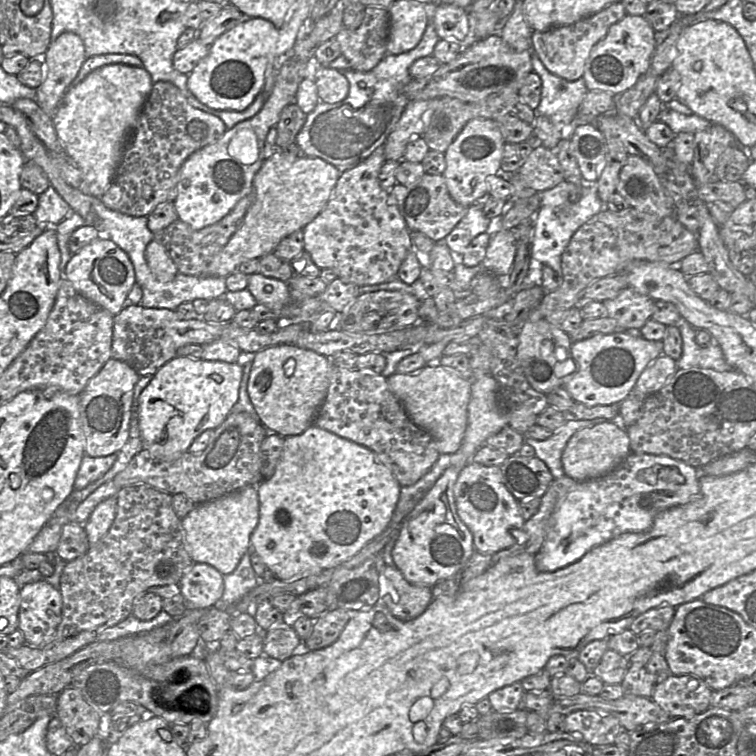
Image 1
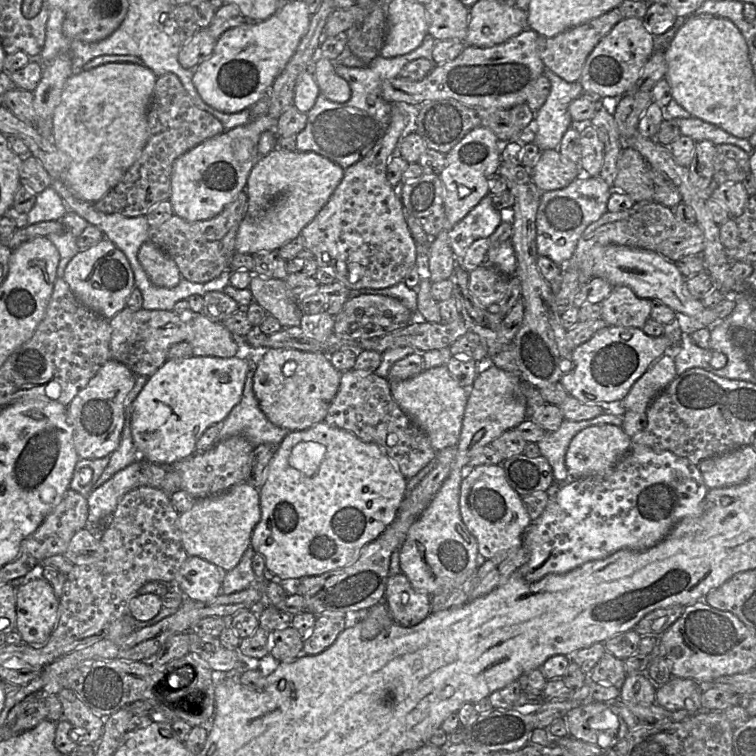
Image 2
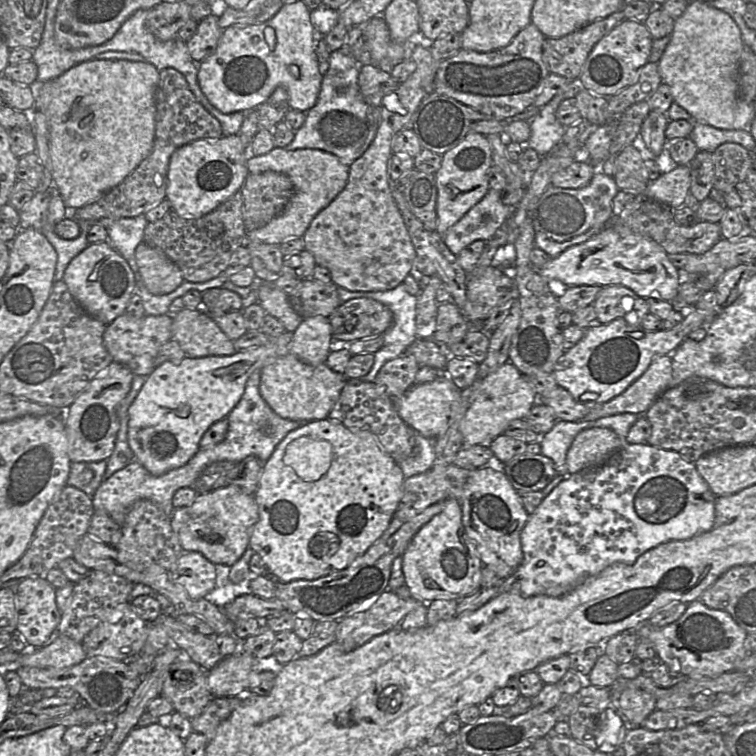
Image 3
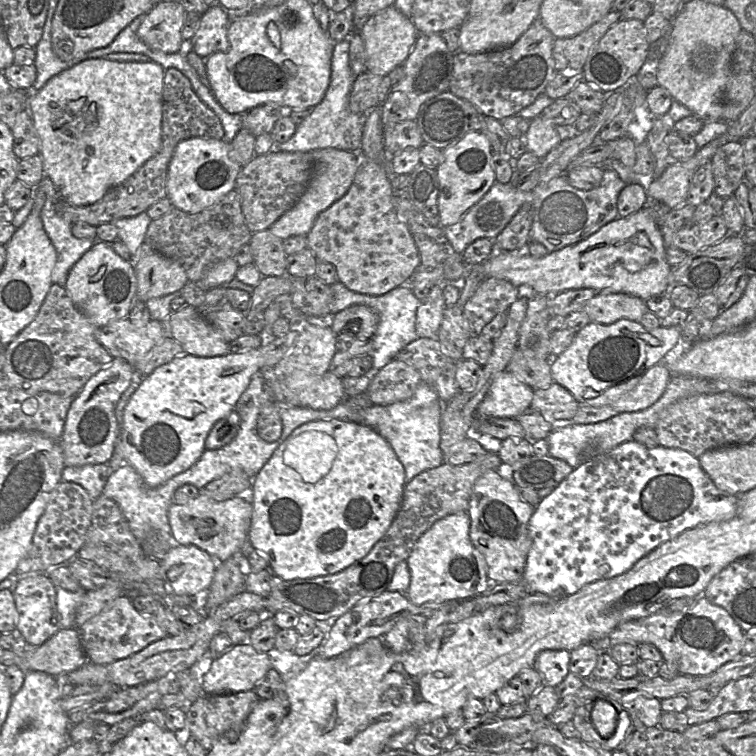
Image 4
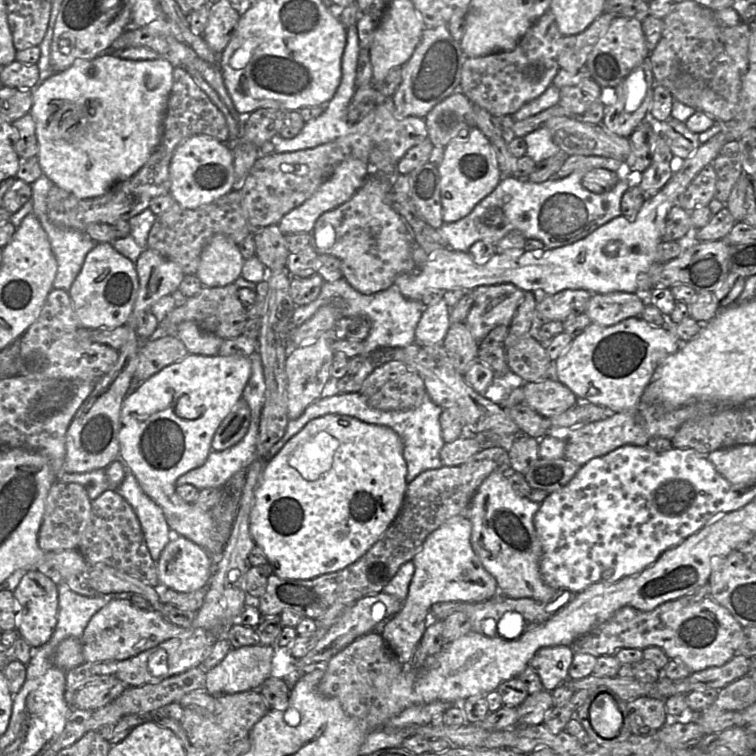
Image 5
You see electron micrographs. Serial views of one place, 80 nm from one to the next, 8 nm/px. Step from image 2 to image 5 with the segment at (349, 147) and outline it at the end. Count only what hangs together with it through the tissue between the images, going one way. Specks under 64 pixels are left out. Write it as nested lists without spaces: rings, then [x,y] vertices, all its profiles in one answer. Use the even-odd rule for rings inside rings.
[[[352,25],[347,29],[347,41],[342,56],[342,76],[340,84],[332,97],[332,99],[326,104],[325,111],[312,120],[305,122],[301,131],[291,139],[284,139],[276,134],[271,141],[274,144],[275,153],[287,153],[295,152],[304,149],[315,148],[319,145],[329,143],[338,137],[345,136],[349,133],[351,124],[347,120],[347,110],[349,102],[355,93],[356,89],[356,68],[358,62],[358,56],[360,52],[359,39],[357,35],[357,29],[355,25]]]

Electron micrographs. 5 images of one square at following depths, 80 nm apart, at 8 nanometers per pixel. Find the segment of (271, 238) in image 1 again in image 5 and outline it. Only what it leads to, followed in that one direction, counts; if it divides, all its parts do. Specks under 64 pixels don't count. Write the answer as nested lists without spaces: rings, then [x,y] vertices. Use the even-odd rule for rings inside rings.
[[[347,159],[337,165],[331,177],[300,206],[294,208],[277,224],[284,235],[294,233],[310,233],[317,219],[325,212],[337,208],[347,202],[363,185],[368,177],[368,165],[359,159]]]

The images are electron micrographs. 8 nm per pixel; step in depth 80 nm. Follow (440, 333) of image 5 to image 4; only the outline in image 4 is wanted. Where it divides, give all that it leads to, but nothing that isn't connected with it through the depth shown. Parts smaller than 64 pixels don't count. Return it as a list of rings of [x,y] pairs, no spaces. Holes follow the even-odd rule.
[[[433,286],[428,296],[420,301],[416,313],[416,332],[418,338],[437,339],[437,334],[446,308],[442,289],[444,286]]]

